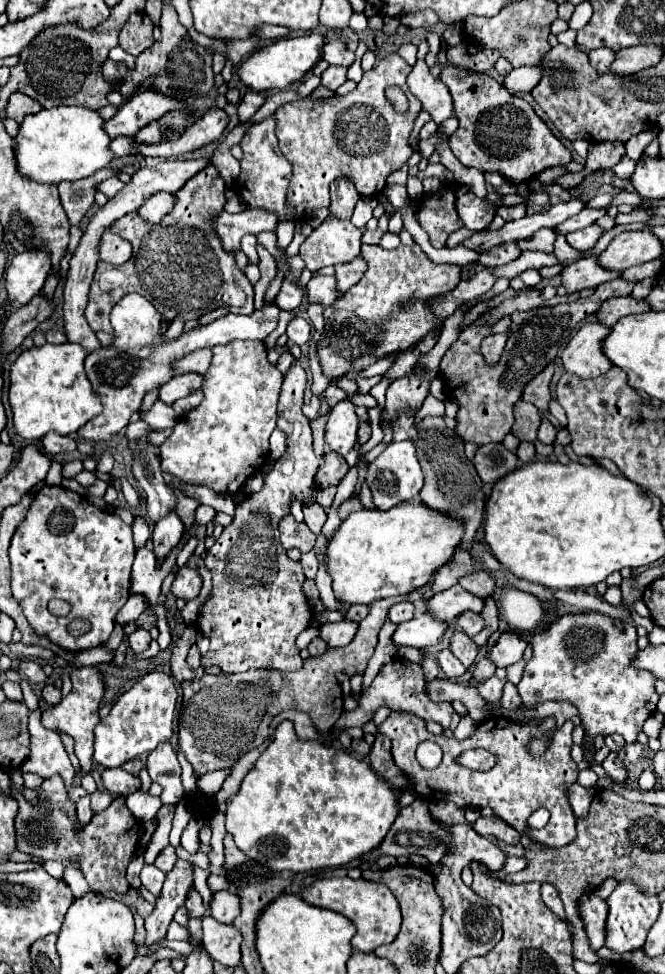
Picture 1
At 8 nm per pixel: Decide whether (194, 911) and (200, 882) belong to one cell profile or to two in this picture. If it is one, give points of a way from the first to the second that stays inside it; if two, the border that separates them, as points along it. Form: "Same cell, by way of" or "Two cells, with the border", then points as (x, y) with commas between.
Two cells, with the border (194, 886), (195, 889), (197, 889), (197, 891), (203, 896), (203, 903), (207, 908), (206, 914)

